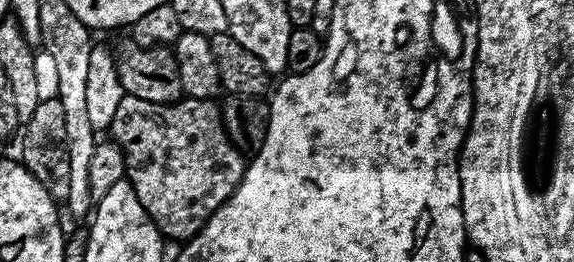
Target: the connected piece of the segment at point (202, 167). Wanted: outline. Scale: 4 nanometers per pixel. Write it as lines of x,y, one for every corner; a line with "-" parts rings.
123,95
116,118
112,118
110,123
109,135
114,135
111,136
113,143
126,156
125,179
130,181
140,198
140,206
144,206
167,240
191,240
206,225
206,219
236,190
242,175
246,173
247,157
228,138
222,121
222,109
214,103
213,99
183,98
176,104
153,104
135,96

